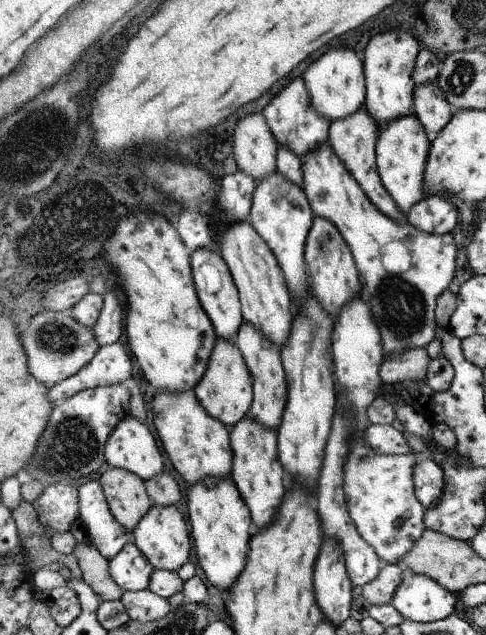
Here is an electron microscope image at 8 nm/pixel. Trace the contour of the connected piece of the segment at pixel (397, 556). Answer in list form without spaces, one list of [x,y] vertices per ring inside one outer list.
[[[354,438],[350,455],[344,463],[344,495],[346,507],[362,539],[376,549],[382,564],[399,563],[422,538],[427,528],[424,523],[425,506],[417,498],[414,470],[418,456],[380,455],[374,453],[364,438]]]

